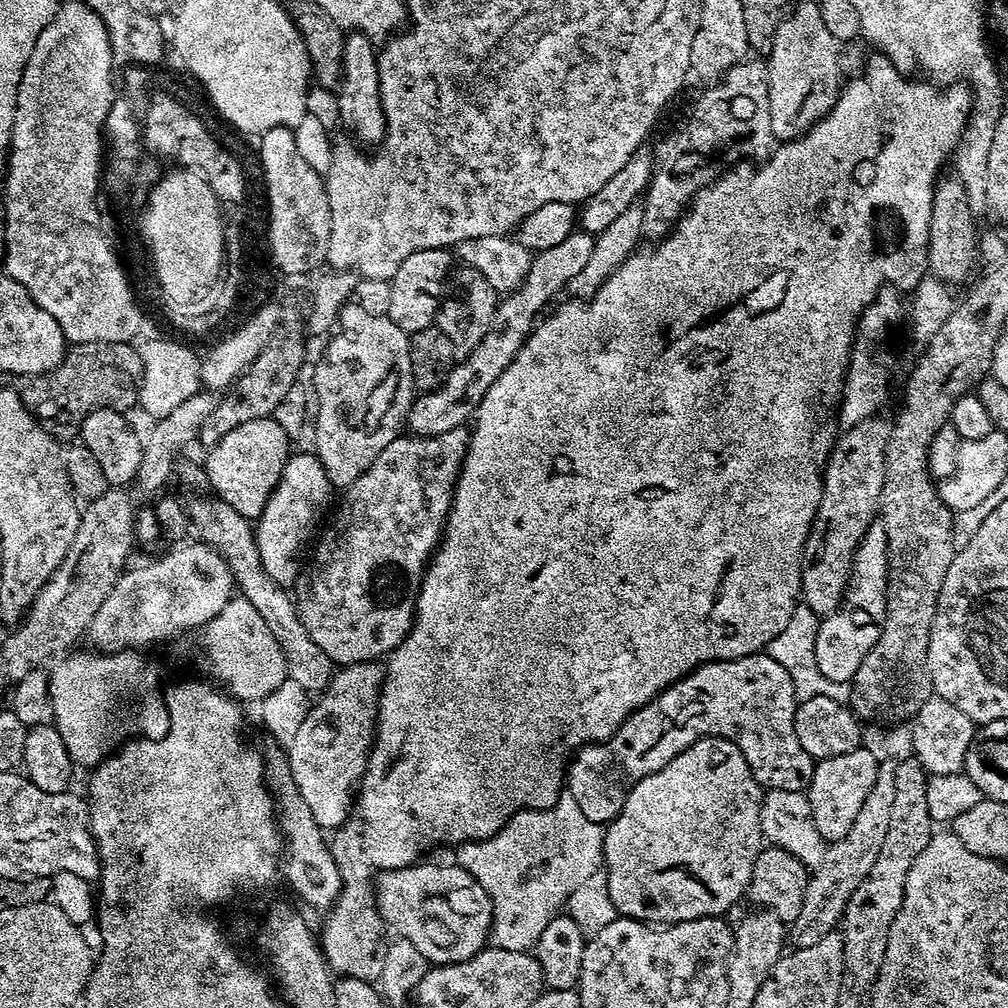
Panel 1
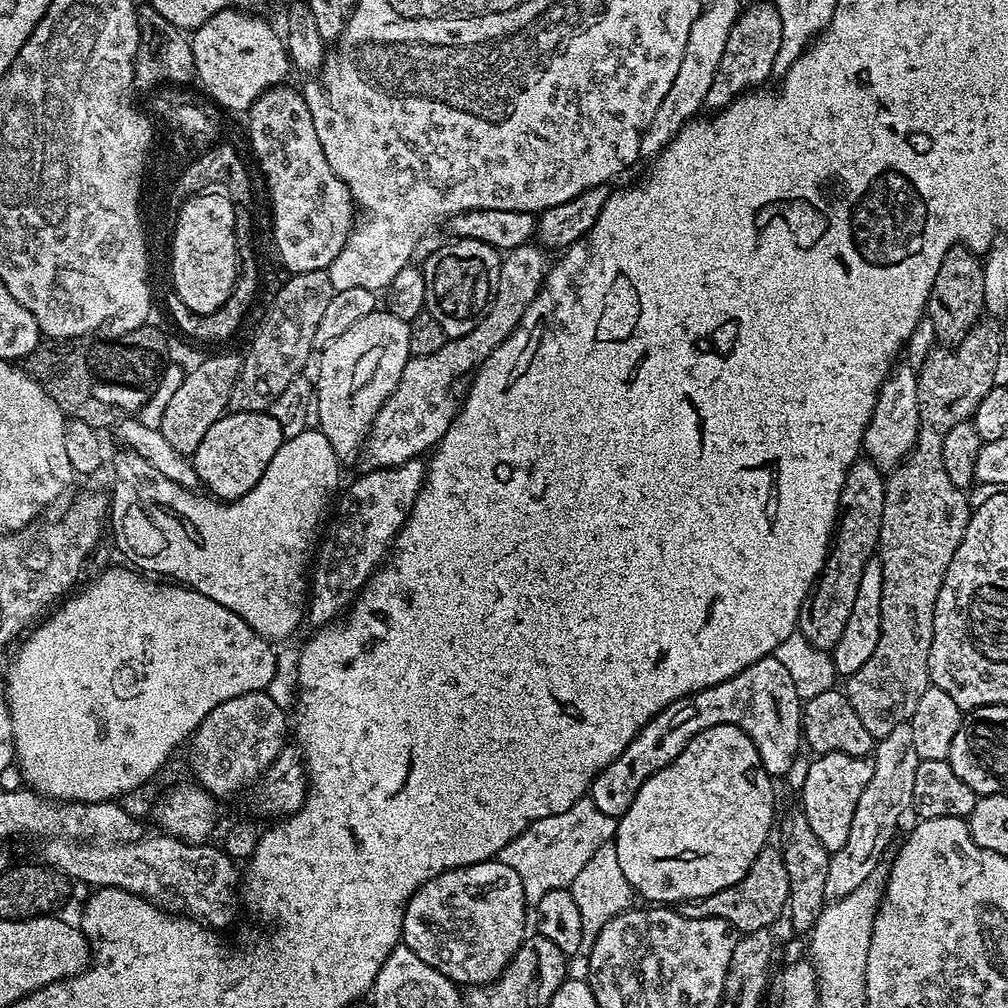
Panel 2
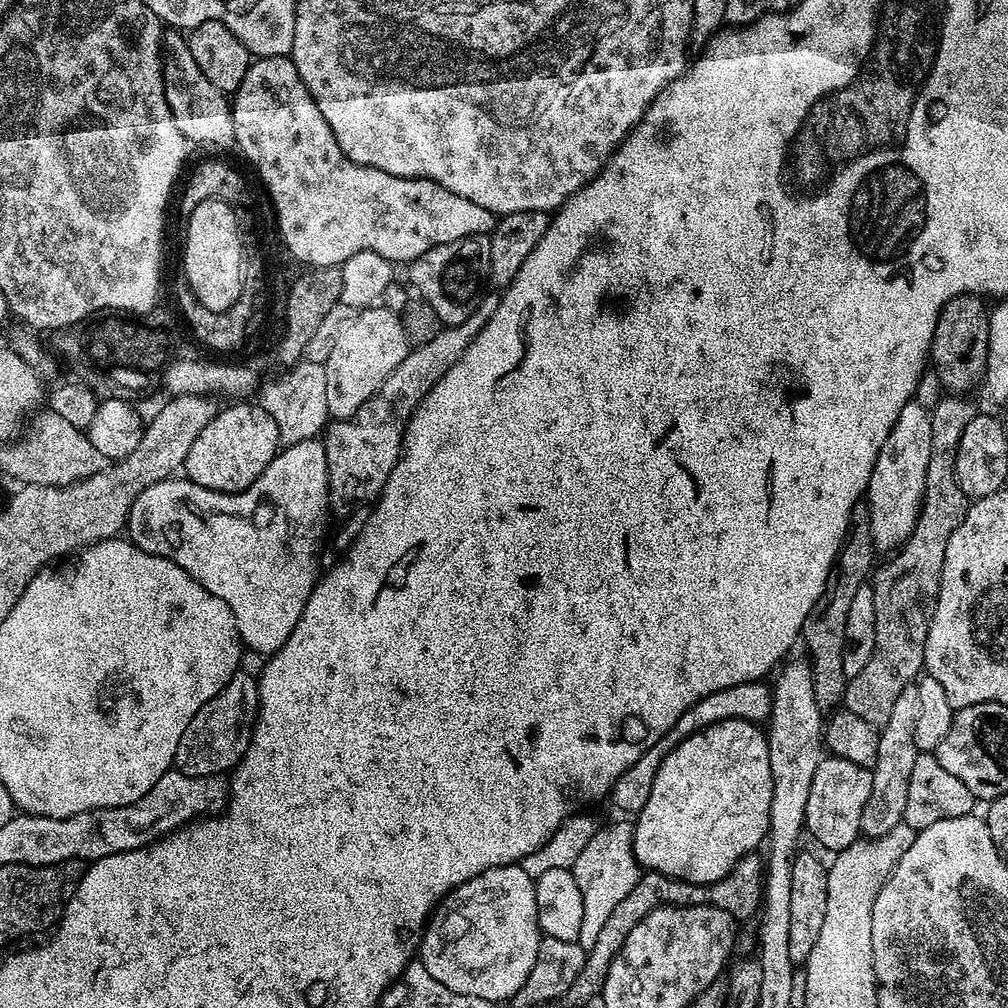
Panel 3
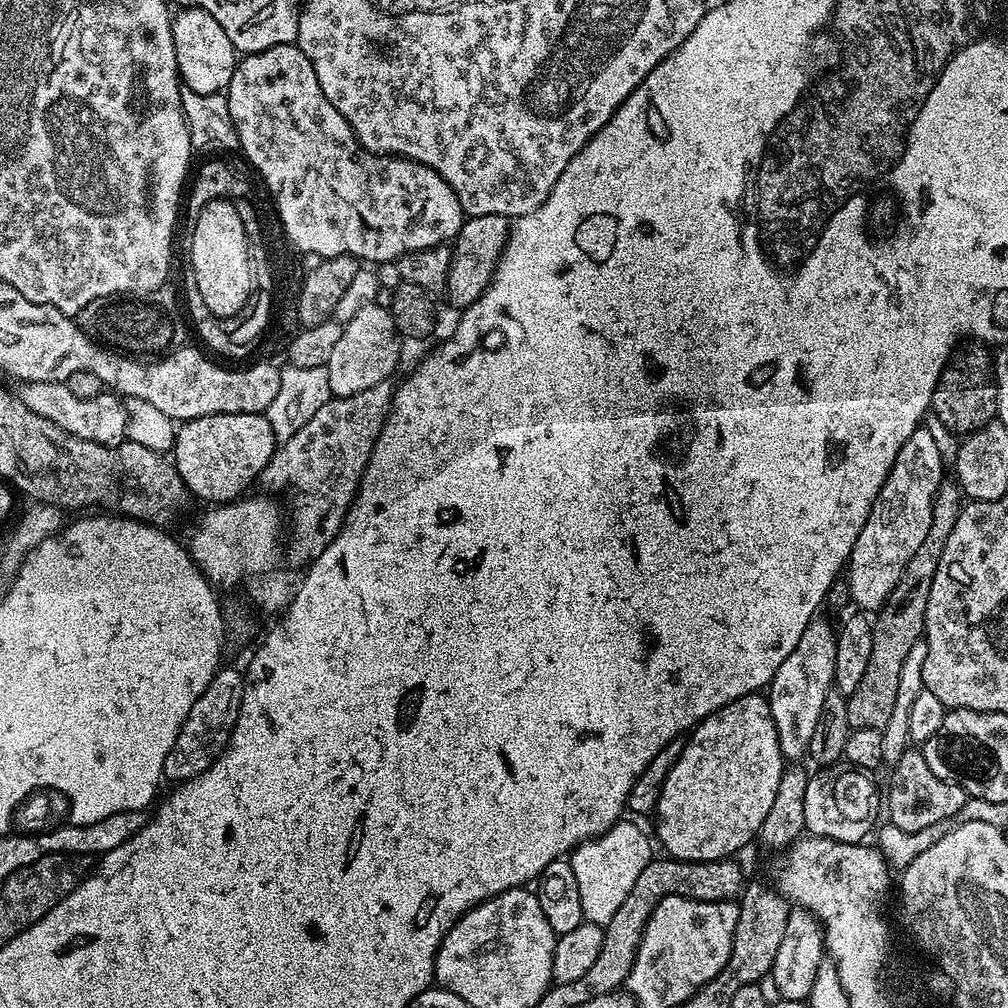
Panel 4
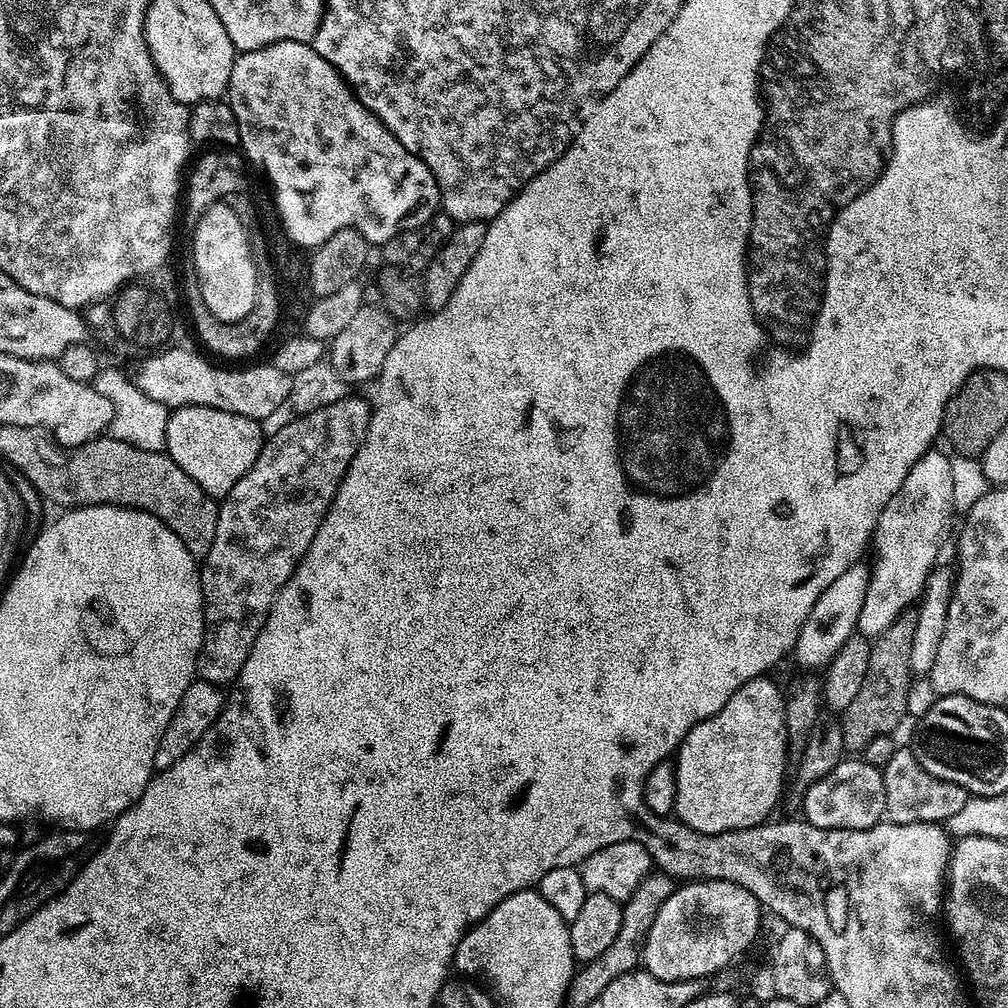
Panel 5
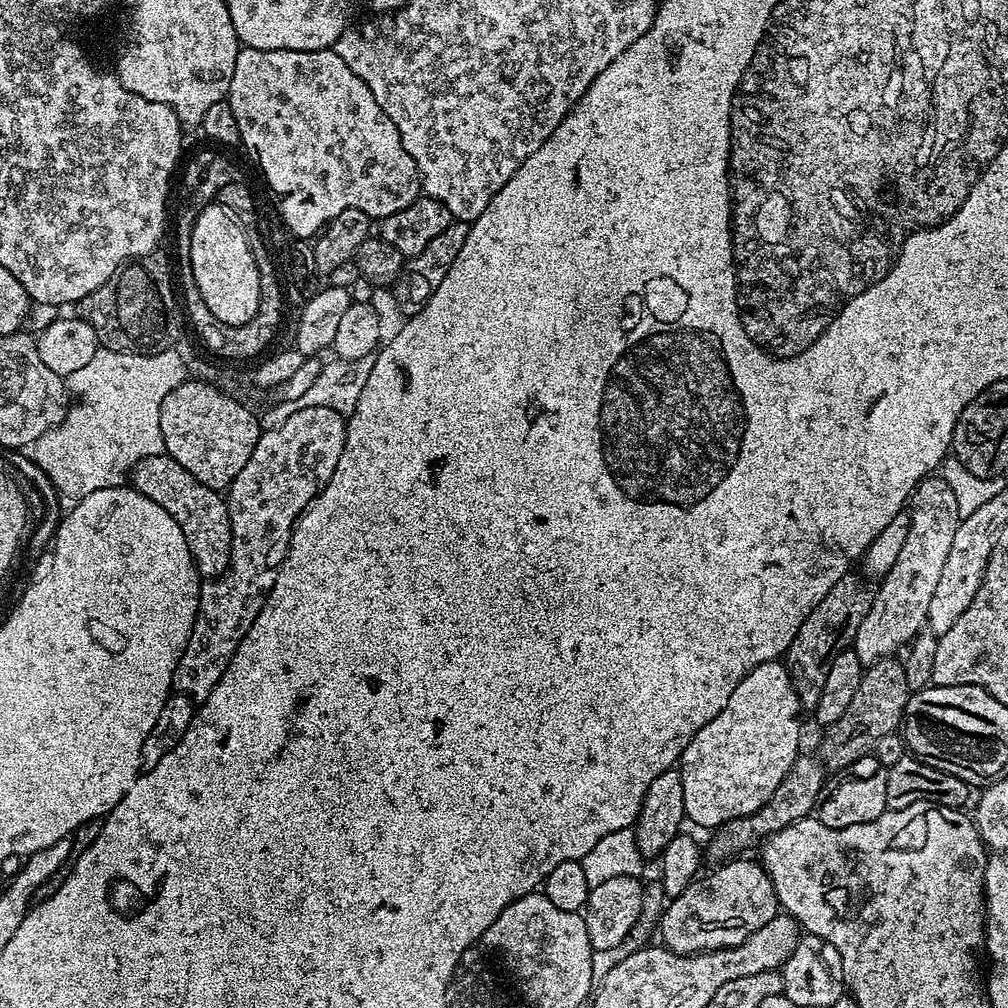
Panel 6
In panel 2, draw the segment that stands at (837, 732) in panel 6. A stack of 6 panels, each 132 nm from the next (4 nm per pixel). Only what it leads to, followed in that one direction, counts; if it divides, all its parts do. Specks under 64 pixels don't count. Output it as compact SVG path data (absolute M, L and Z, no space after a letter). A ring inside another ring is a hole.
M977 322L957 344L936 346L925 358L924 365L919 365L916 373L918 438L906 459L887 473L884 482L882 530L878 545L878 559L882 566L882 618L878 646L874 646L874 654L870 654L862 670L846 680L850 706L854 706L854 714L858 714L862 726L870 730L876 742L890 734L894 726L911 721L914 710L918 710L918 698L922 698L930 687L928 659L934 638L934 606L938 602L938 590L942 590L946 570L954 558L954 550L958 550L958 542L962 542L962 534L966 534L970 515L970 503L964 497L967 496L965 489L954 486L954 482L950 482L950 474L946 474L946 462L942 462L942 442L946 442L946 434L950 434L954 426L971 421L974 410L978 410L978 402L982 402L982 398L986 398L997 383L1000 332L994 325L984 323Z

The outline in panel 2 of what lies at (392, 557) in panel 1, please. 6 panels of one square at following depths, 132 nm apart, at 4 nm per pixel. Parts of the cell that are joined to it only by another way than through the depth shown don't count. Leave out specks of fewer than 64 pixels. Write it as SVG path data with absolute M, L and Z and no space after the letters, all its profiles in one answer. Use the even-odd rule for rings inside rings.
M417 458L402 462L402 466L365 471L365 476L343 489L344 497L343 492L339 497L340 517L332 528L332 537L319 545L314 560L316 577L311 577L310 599L306 604L309 625L327 626L343 617L356 603L364 585L385 563L400 528L407 522L418 494L424 489L425 471L425 461Z

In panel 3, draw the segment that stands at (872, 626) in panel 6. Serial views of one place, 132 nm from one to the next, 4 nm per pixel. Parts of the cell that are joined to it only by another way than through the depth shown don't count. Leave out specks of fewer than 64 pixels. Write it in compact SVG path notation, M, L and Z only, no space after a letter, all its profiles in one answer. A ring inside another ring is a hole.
M910 402L902 406L870 474L866 503L868 506L868 525L872 531L872 543L877 549L895 550L908 539L920 516L920 505L924 503L926 486L926 466L930 466L930 412L927 407Z

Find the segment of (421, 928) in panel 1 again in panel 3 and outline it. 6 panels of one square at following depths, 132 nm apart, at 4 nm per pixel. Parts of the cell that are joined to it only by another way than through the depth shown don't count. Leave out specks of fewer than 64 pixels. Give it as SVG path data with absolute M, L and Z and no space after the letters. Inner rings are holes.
M503 864L500 868L486 870L481 876L475 876L473 880L453 888L440 901L420 937L418 960L424 965L427 976L442 982L442 986L458 994L508 1002L518 994L518 990L522 990L526 978L530 978L541 939L533 877L528 876L520 864Z

